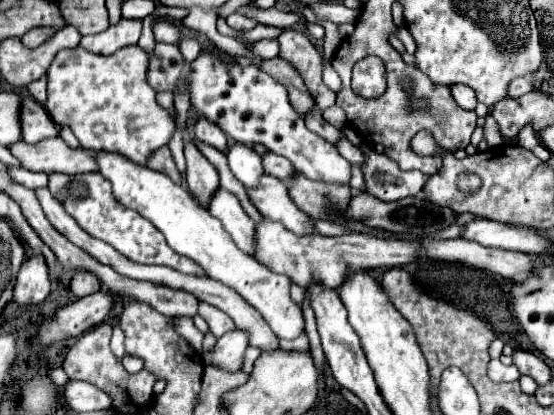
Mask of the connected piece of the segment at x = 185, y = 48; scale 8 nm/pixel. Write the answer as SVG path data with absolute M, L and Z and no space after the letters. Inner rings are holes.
M184 39L180 43L180 53L182 53L186 63L192 63L198 57L198 53L200 53L200 43L196 39Z

